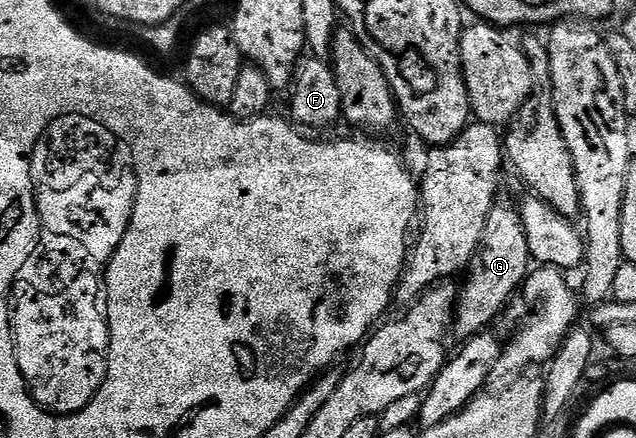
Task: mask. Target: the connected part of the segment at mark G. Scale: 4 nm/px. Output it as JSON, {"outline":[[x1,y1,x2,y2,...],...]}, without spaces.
{"outline":[[500,200,491,209,489,219,485,223,485,231,481,235,479,250,471,260,467,282,458,290,455,306,453,333,459,339,475,337,477,334,492,328,491,324,499,317,499,312,507,305,511,296,520,292,533,268,533,260,526,239,526,229,522,225,522,215,515,205]]}

